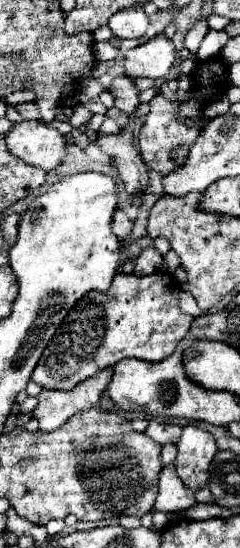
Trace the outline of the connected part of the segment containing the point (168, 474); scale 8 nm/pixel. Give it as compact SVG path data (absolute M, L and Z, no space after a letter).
M173 465L165 467L161 471L161 477L159 477L159 495L157 495L157 501L155 501L153 511L165 511L165 513L187 511L193 505L197 505L195 493L189 491L181 483L181 479L177 477Z

